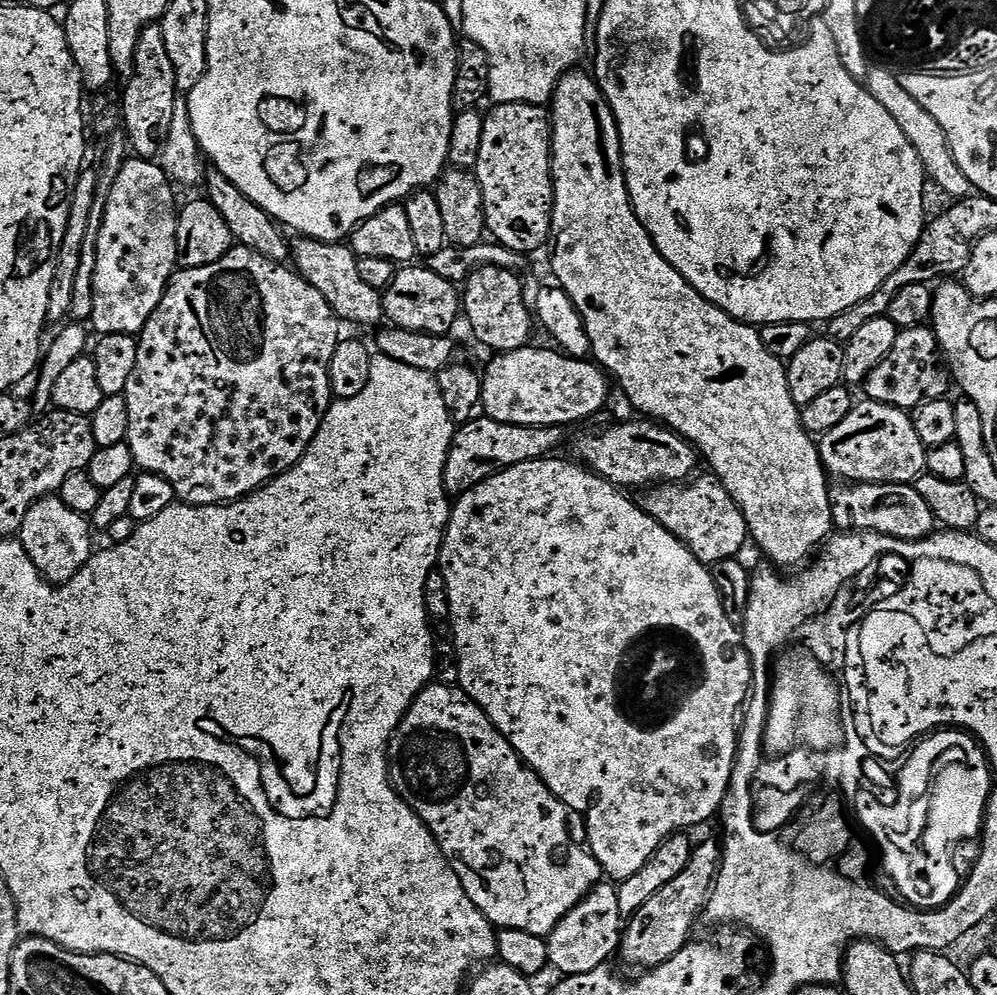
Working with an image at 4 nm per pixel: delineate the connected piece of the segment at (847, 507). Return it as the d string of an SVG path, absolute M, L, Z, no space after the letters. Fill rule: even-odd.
M844 482L836 487L829 491L828 501L832 511L833 525L841 533L851 533L853 530L874 532L877 536L889 536L907 542L910 540L925 540L937 531L938 525L934 514L930 514L930 506L926 506L925 500L918 495L918 490L912 484L854 484Z

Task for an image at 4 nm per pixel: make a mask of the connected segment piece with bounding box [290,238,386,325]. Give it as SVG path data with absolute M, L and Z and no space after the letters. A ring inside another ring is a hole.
M300 238L291 245L290 256L294 263L295 271L304 277L304 281L336 311L341 321L349 320L352 324L380 324L385 323L384 301L381 293L376 292L370 286L366 286L365 280L358 275L358 257L352 253L351 247L343 243L327 244L321 240Z

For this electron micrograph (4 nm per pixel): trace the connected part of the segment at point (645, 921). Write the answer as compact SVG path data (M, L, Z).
M704 840L695 845L690 862L686 862L686 870L674 878L674 882L666 882L654 898L646 901L646 906L638 910L623 925L618 949L619 959L633 964L636 970L657 968L662 962L674 958L690 942L692 927L708 900L708 891L717 883L718 873L722 867L722 844L717 840Z

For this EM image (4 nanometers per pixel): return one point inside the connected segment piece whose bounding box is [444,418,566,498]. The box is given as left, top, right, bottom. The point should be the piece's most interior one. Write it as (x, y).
(481, 447)

